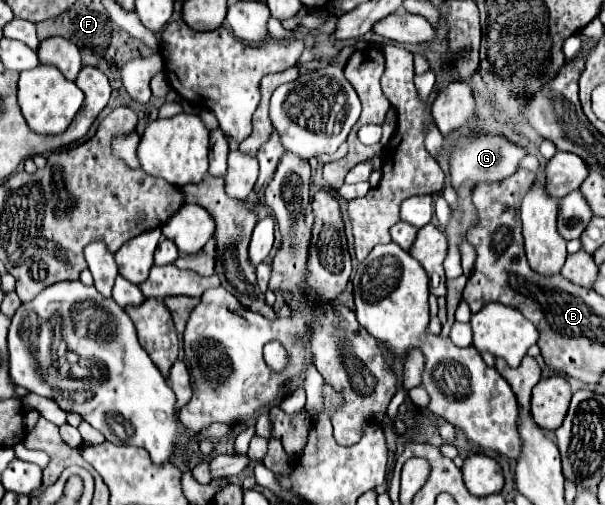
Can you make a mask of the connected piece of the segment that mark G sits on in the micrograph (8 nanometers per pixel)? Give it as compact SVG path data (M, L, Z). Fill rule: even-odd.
M495 135L463 137L463 139L459 139L459 147L451 151L451 179L453 179L453 187L459 193L459 211L453 211L453 219L451 219L449 227L445 229L447 239L449 239L449 253L447 253L447 259L443 263L447 279L455 279L455 277L461 275L459 241L461 241L461 235L465 235L467 229L477 219L477 215L473 211L473 203L471 203L471 191L473 191L473 187L477 183L481 183L481 181L499 181L499 179L505 179L505 177L513 175L517 171L517 163L523 157L525 157L525 151L521 147L515 147L515 145L507 143L501 137L495 137Z

